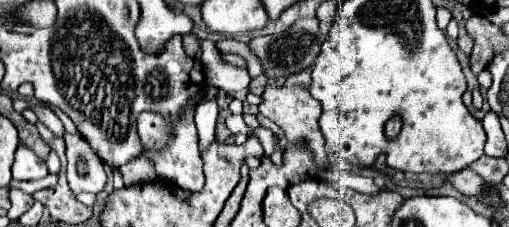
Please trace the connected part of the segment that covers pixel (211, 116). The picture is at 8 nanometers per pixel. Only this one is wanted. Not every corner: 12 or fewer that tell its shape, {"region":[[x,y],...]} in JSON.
{"region":[[215,99],[199,103],[194,120],[200,154],[216,137]]}

